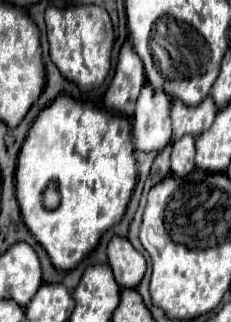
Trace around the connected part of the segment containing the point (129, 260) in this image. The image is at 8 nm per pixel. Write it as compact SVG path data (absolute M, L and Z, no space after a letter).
M113 236L107 246L109 266L121 288L137 288L145 274L145 258L133 248L127 238Z

